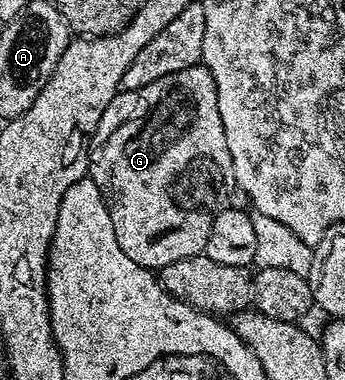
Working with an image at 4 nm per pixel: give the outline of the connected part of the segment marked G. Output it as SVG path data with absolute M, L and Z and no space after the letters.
M199 63L184 71L176 71L167 77L156 79L139 89L126 89L108 103L100 123L96 126L98 133L88 145L88 177L100 187L103 199L106 200L108 215L112 215L112 231L116 231L116 243L120 243L120 251L132 259L132 263L140 263L140 267L151 271L161 271L168 263L176 263L180 259L200 257L205 254L208 243L208 231L212 231L212 223L222 209L227 208L229 196L236 182L232 155L228 151L228 139L224 137L224 123L220 119L220 103L218 102L217 85L210 70Z

